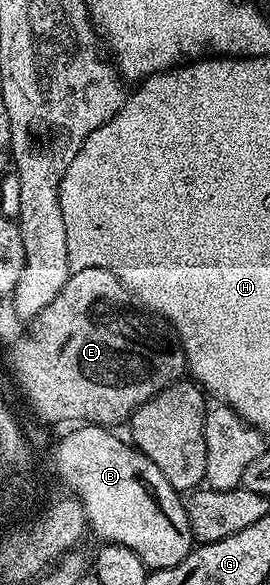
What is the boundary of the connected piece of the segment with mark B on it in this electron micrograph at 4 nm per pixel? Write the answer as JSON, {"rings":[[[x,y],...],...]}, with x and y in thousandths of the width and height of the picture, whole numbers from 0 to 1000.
{"rings":[[[296,726],[207,764],[207,805],[241,826],[248,838],[311,860],[315,884],[348,911],[385,928],[433,928],[496,945],[552,973],[589,973],[659,966],[719,933],[696,879],[681,868],[685,855],[670,841],[648,839],[600,815],[600,802],[570,795],[522,771],[507,771],[485,756],[441,750],[404,732],[381,726]]]}

